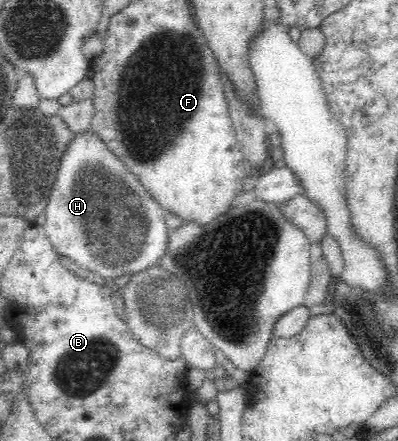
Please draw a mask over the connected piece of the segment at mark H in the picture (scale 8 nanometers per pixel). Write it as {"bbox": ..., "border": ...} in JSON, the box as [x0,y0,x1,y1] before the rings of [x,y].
{"bbox":[44,128,170,280],"border":[[[91,128],[71,134],[71,140],[59,160],[44,212],[47,215],[44,232],[56,251],[90,271],[95,278],[101,276],[114,280],[124,274],[143,272],[156,265],[170,245],[166,210]]]}

